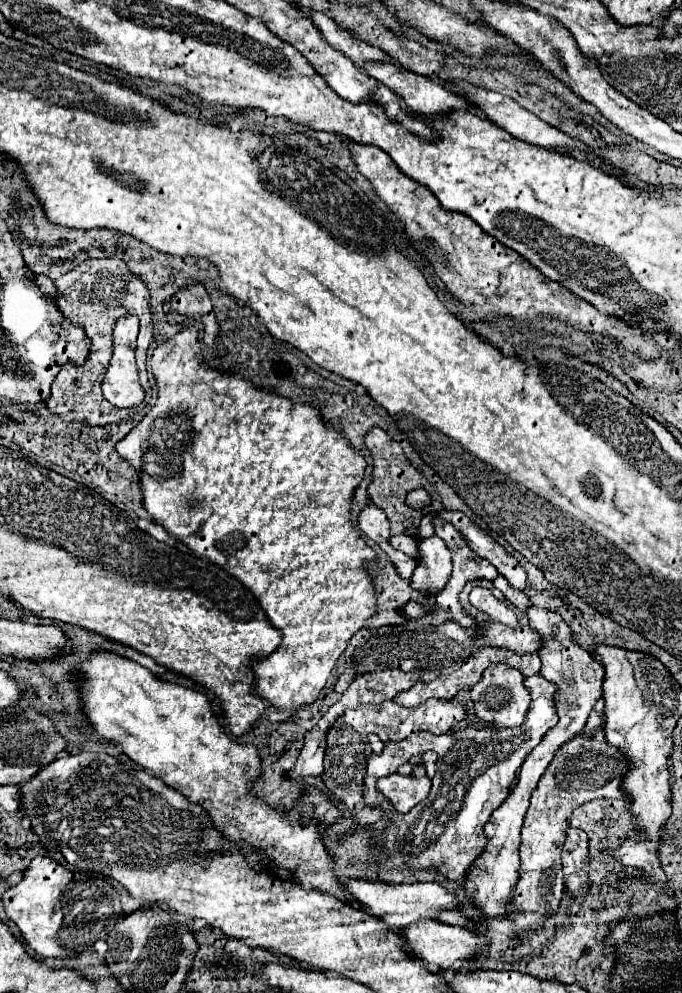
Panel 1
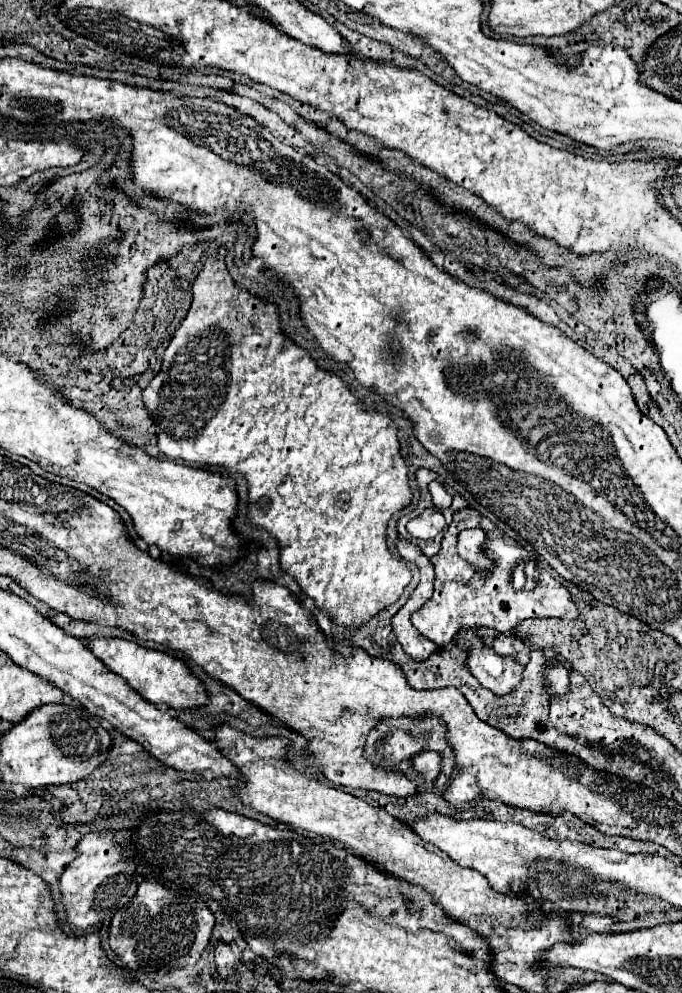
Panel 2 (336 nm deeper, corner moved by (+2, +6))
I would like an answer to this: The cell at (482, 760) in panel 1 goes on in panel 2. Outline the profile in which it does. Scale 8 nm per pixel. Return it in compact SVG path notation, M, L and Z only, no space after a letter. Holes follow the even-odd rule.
M422 751L418 755L412 757L412 767L422 767L422 775L424 775L424 781L426 783L434 783L436 777L440 775L440 763L442 763L442 755L436 753L436 751ZM426 767L426 771L424 771Z

